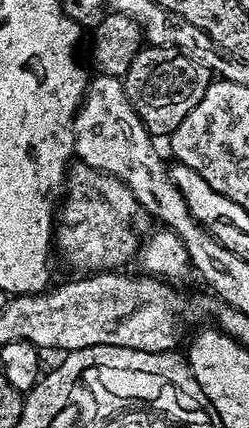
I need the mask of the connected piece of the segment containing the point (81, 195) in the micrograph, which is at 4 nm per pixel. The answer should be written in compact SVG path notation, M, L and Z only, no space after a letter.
M75 162L70 165L65 177L65 193L67 201L60 203L57 208L58 227L53 232L53 244L63 255L63 260L71 268L76 268L79 274L98 274L108 270L122 269L122 264L127 264L131 259L136 259L141 248L141 235L135 229L135 223L141 217L141 209L137 198L117 178L113 178L104 172L98 172L89 167L88 164Z

